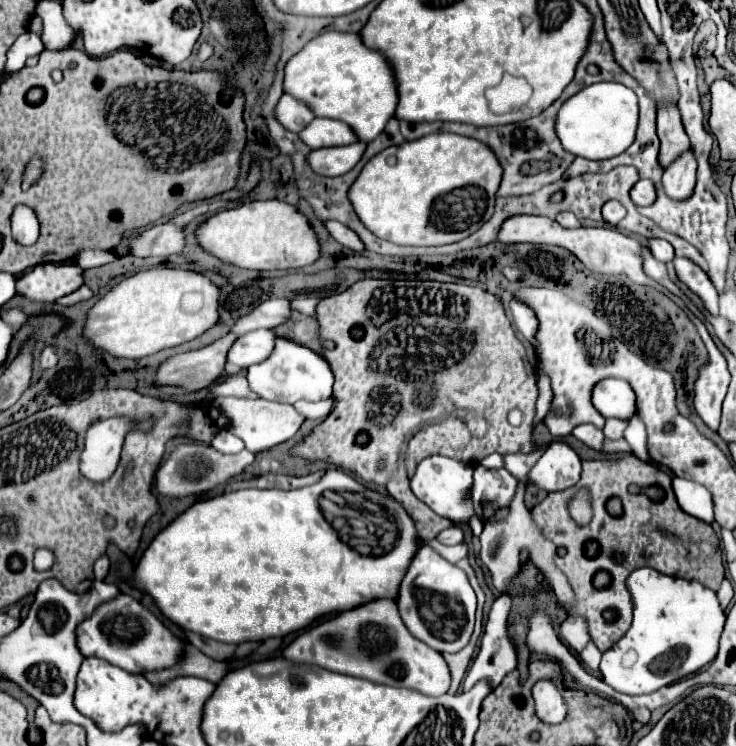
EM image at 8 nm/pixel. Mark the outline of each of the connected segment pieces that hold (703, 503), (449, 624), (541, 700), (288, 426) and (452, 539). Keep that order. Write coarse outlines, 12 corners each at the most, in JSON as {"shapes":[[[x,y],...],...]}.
{"shapes":[[[674,474],[672,487],[682,511],[714,521],[712,493]],[[422,545],[396,601],[408,631],[456,653],[474,629],[466,573]],[[552,681],[532,687],[536,717],[550,725],[564,721],[568,705]],[[218,397],[228,429],[252,453],[304,423],[292,405]],[[458,525],[448,527],[438,535],[444,545],[462,543],[464,531]]]}

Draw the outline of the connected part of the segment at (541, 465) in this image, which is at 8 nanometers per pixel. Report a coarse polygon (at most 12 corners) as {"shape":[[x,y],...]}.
{"shape":[[552,441],[532,467],[528,483],[564,491],[578,483],[582,461]]}

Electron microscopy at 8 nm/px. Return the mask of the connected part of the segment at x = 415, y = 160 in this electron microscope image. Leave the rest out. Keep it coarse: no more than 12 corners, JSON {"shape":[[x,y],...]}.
{"shape":[[434,133],[372,157],[348,197],[396,245],[492,217],[482,141]]}

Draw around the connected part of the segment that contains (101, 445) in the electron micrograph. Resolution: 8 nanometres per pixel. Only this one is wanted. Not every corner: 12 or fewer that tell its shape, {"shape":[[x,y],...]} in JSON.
{"shape":[[96,421],[86,433],[80,463],[90,481],[116,471],[124,435],[147,431],[147,421]]}

